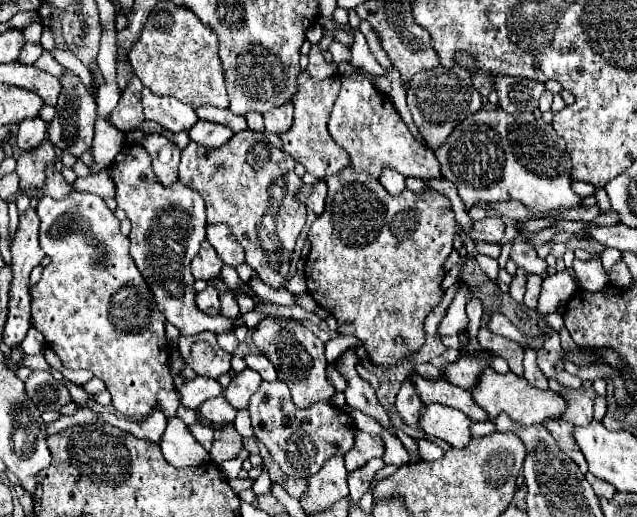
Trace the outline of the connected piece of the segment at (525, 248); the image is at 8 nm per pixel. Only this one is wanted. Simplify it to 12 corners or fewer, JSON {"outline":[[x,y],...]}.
{"outline":[[513,241],[511,259],[527,273],[545,277],[547,263],[525,241]]}

